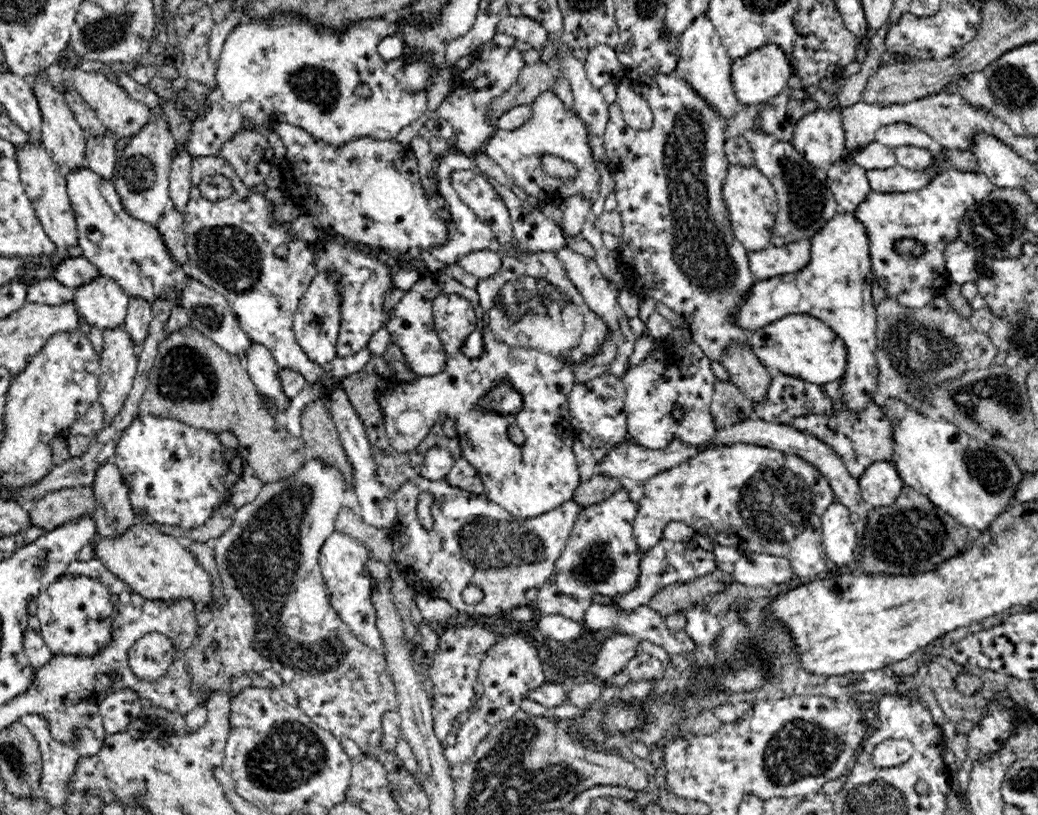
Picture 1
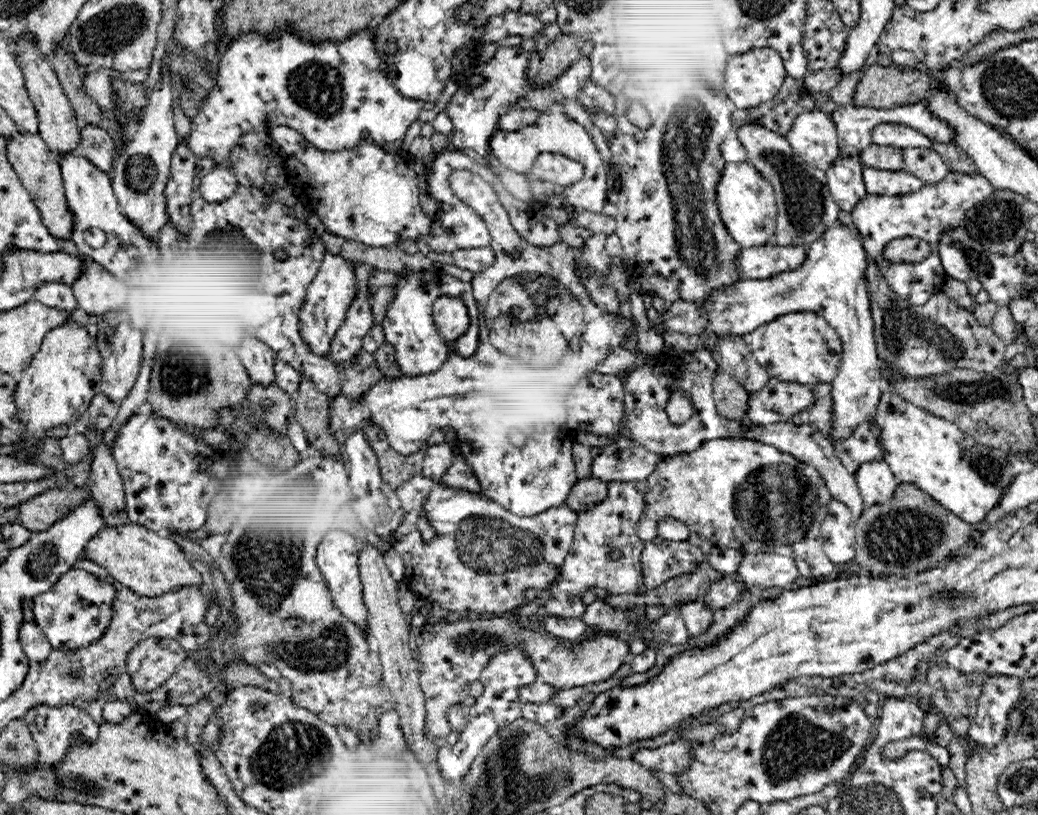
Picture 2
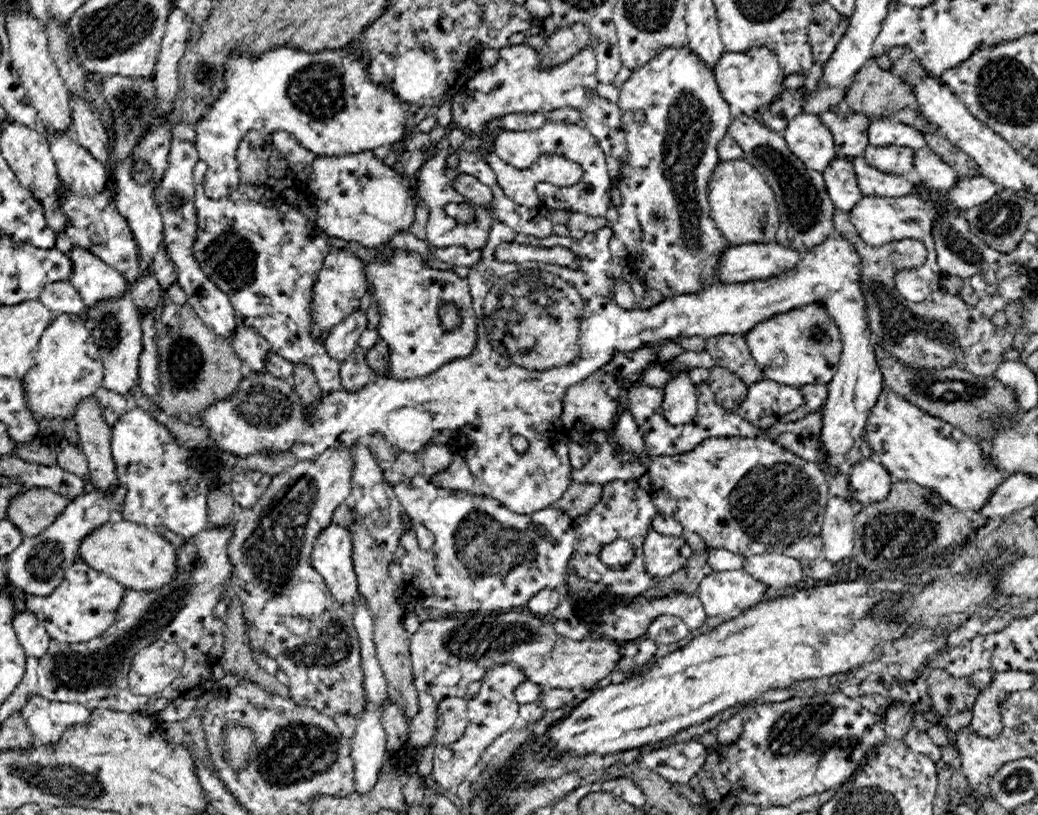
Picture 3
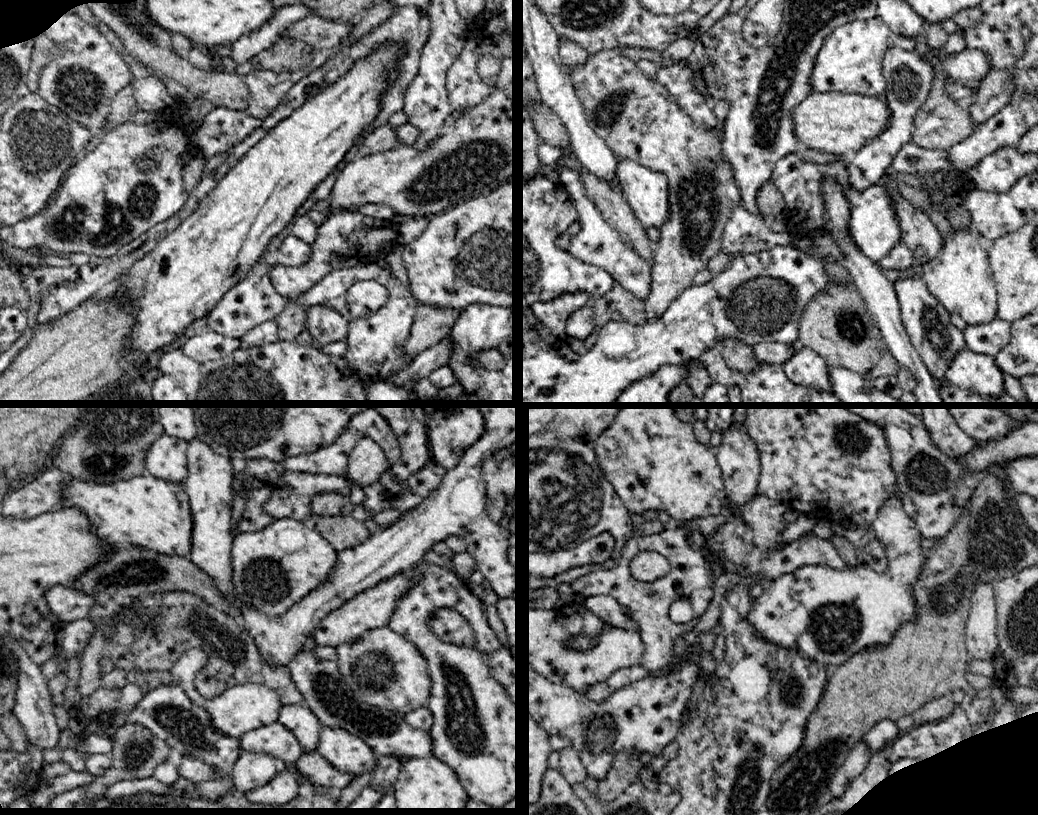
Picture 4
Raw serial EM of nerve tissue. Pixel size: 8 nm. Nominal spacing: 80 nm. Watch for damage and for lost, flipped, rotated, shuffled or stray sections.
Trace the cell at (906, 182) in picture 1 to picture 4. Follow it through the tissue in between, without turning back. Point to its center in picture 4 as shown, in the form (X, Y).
(274, 740)

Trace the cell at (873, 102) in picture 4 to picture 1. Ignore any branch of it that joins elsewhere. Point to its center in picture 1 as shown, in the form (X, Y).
(159, 567)

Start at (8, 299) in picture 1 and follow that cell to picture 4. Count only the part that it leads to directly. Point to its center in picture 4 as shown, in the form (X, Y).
(1037, 344)

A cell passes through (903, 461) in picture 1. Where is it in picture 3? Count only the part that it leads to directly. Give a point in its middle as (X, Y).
(910, 445)

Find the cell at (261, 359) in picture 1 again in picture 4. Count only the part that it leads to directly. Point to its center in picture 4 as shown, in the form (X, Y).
(805, 368)

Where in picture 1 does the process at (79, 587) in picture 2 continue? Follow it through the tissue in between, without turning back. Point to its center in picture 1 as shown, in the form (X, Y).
(76, 614)

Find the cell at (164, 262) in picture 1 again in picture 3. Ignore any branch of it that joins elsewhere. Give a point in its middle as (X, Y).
(90, 210)

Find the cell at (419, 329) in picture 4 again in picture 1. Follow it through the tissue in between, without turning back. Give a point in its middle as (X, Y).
(598, 488)

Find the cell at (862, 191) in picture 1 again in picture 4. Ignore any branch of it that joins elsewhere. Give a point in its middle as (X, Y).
(304, 725)

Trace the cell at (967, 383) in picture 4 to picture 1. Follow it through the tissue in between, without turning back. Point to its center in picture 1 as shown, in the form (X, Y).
(102, 302)

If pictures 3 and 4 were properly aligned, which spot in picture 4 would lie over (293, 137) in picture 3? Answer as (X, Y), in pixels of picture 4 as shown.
(838, 576)

